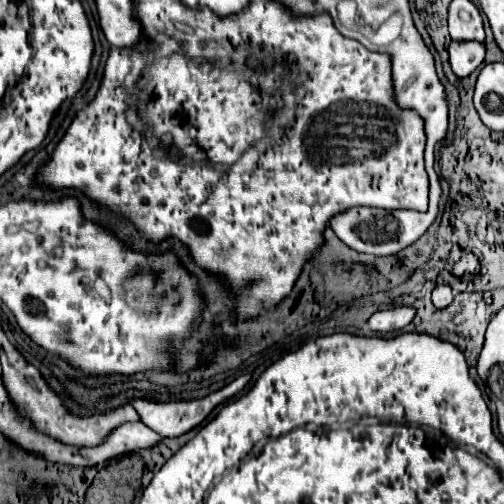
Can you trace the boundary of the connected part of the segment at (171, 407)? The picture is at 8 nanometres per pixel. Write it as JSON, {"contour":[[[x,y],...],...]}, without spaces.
{"contour":[[[242,375],[236,379],[236,381],[232,381],[230,385],[226,385],[226,387],[222,387],[220,391],[216,391],[216,393],[212,393],[212,395],[208,395],[208,397],[204,397],[204,399],[200,399],[200,401],[178,401],[178,403],[156,403],[156,401],[148,401],[148,399],[136,399],[134,401],[134,409],[138,411],[138,415],[142,417],[142,423],[144,425],[148,425],[150,429],[154,429],[156,433],[160,433],[160,435],[164,435],[164,437],[180,437],[180,435],[184,435],[184,433],[188,433],[188,431],[192,431],[194,427],[198,427],[212,411],[214,411],[214,407],[216,405],[220,405],[220,403],[224,403],[226,399],[230,399],[230,397],[234,397],[236,393],[240,393],[246,385],[248,385],[248,381],[250,381],[251,375]]]}

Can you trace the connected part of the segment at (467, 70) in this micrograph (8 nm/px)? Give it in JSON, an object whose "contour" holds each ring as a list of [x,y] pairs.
{"contour":[[[466,41],[466,43],[450,43],[448,47],[448,57],[450,57],[450,67],[452,73],[458,79],[468,77],[482,61],[484,61],[484,45],[478,41]]]}

